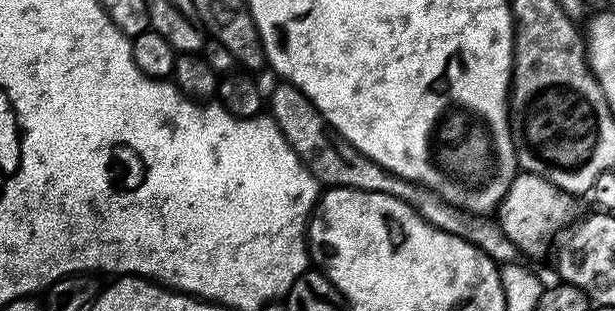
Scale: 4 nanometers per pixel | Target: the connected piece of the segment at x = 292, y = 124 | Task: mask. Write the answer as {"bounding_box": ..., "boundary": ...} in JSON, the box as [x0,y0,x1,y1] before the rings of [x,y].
{"bounding_box":[267,82,518,265],"boundary":[[[278,82],[278,87],[267,95],[268,114],[276,121],[283,137],[295,149],[299,161],[317,179],[318,184],[330,187],[350,187],[371,193],[387,193],[399,201],[403,201],[419,217],[423,217],[433,227],[451,233],[471,245],[475,245],[487,258],[500,265],[518,262],[517,246],[503,233],[500,222],[493,217],[473,215],[465,210],[443,201],[434,191],[428,191],[418,183],[399,177],[395,173],[383,169],[371,157],[359,153],[355,145],[348,143],[334,127],[315,109],[315,105],[292,83]]]}

